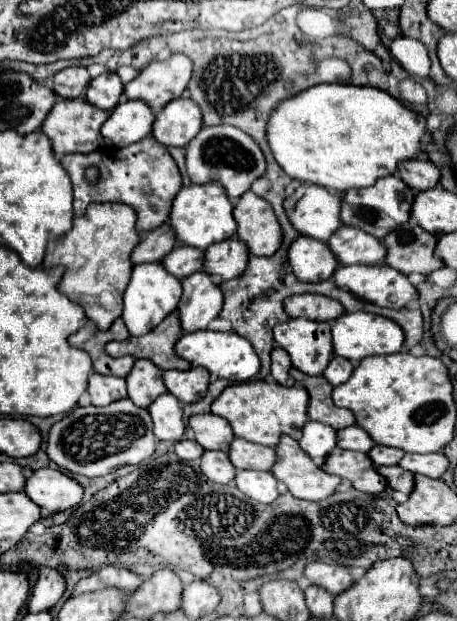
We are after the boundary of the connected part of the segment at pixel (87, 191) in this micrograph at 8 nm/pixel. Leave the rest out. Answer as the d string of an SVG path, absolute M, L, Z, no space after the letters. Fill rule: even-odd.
M153 136L143 138L131 146L119 150L95 150L89 154L67 154L61 156L61 166L67 170L73 182L73 214L83 216L89 202L123 202L129 204L137 214L137 232L147 234L159 228L171 210L171 202L181 188L181 174L165 146L155 142ZM87 166L99 170L97 182L89 182L85 172Z

